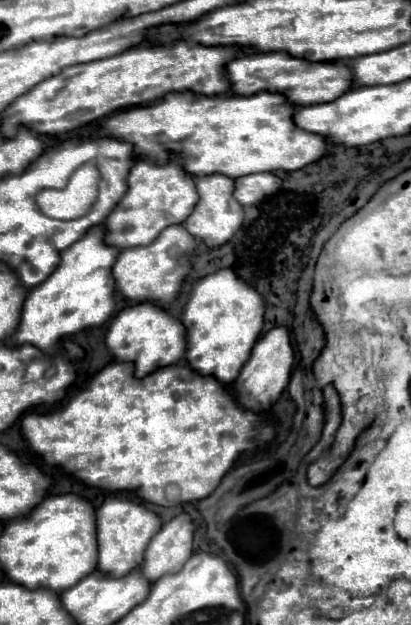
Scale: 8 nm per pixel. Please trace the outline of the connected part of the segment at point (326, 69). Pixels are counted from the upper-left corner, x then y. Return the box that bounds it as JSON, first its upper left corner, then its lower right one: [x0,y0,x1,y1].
[224,53,352,107]

